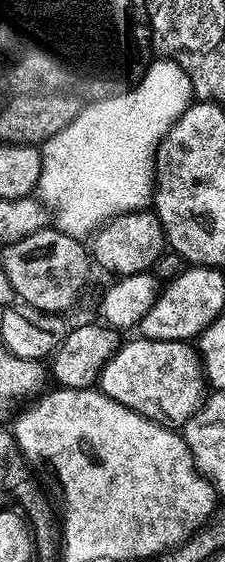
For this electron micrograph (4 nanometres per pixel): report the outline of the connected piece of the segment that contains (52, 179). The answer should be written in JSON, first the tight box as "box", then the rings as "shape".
{"box":[38,59,194,239],"shape":[[[161,59],[159,63],[152,67],[158,71],[160,67],[160,87],[150,87],[154,85],[150,79],[144,81],[144,85],[140,85],[140,89],[136,89],[136,93],[128,93],[128,97],[120,97],[120,101],[108,101],[108,105],[101,103],[96,99],[96,109],[88,108],[88,113],[84,113],[84,117],[80,117],[80,121],[76,121],[76,125],[72,125],[72,129],[64,129],[64,133],[54,135],[49,141],[39,146],[40,150],[40,183],[38,186],[38,196],[41,201],[47,205],[54,214],[55,228],[61,232],[79,239],[91,238],[92,234],[100,228],[101,225],[107,223],[111,217],[117,217],[123,213],[134,213],[143,210],[145,206],[151,202],[152,191],[154,188],[154,174],[156,172],[156,152],[162,143],[164,136],[170,131],[170,127],[174,127],[174,123],[178,123],[178,119],[183,113],[194,104],[194,94],[192,91],[192,80],[190,75],[186,75],[186,71],[182,71],[182,67],[177,61],[171,59]]]}

